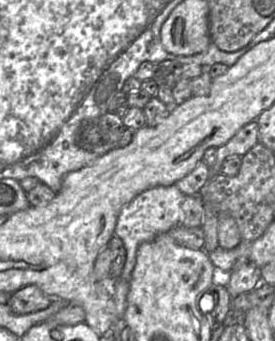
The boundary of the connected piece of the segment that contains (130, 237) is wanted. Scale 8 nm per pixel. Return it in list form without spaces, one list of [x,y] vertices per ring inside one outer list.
[[[176,184],[169,186],[157,186],[147,189],[138,194],[133,200],[121,209],[114,236],[119,237],[126,250],[126,261],[124,263],[120,279],[130,279],[136,254],[141,243],[153,241],[157,236],[167,233],[170,229],[181,225],[183,220],[182,203],[185,195],[179,190]]]

